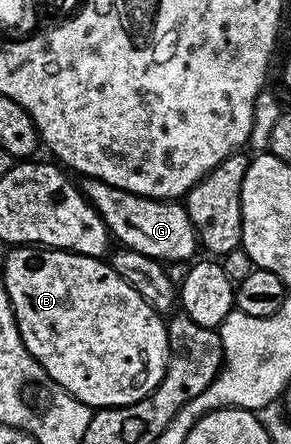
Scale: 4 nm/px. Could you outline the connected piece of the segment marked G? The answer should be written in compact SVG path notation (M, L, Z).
M91 176L81 181L80 187L84 198L96 210L96 214L100 214L111 237L121 247L131 248L161 262L189 261L190 255L199 251L198 235L194 233L192 222L181 203L144 198L140 194L120 190L120 186L108 186L108 182Z

